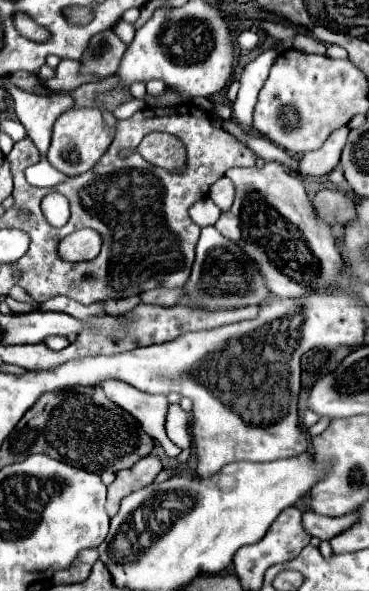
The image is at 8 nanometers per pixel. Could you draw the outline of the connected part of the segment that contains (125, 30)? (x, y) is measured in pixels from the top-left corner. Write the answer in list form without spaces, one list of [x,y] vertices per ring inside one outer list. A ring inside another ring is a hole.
[[[120,19],[120,21],[112,27],[112,31],[114,31],[124,43],[130,43],[130,41],[132,41],[132,35],[134,35],[134,31],[136,31],[136,27],[134,27],[132,23]]]

